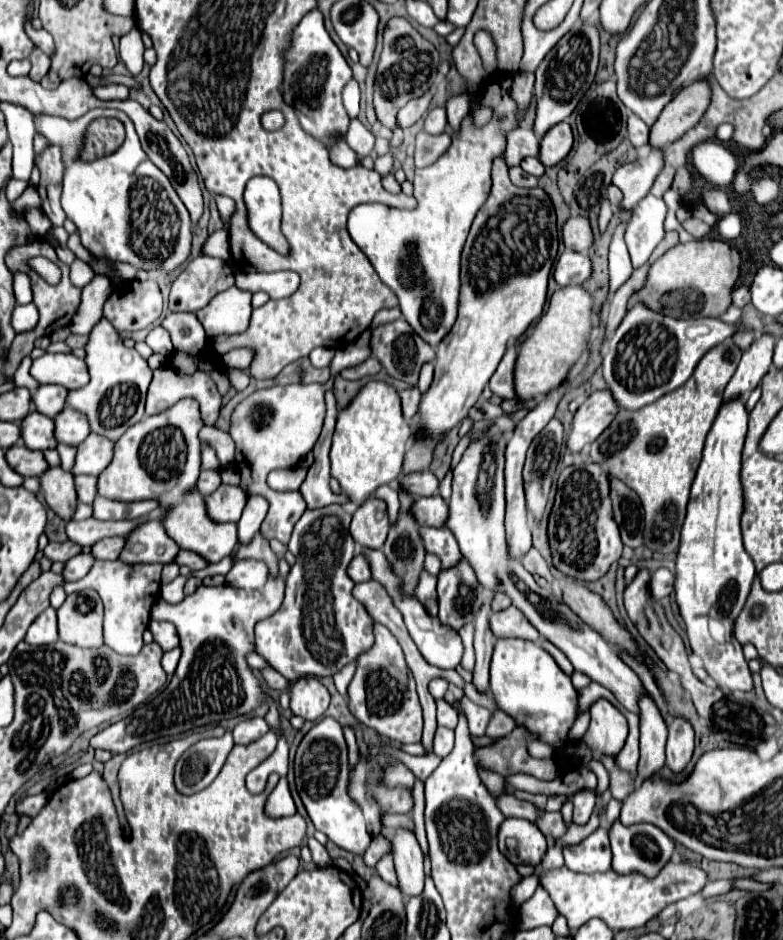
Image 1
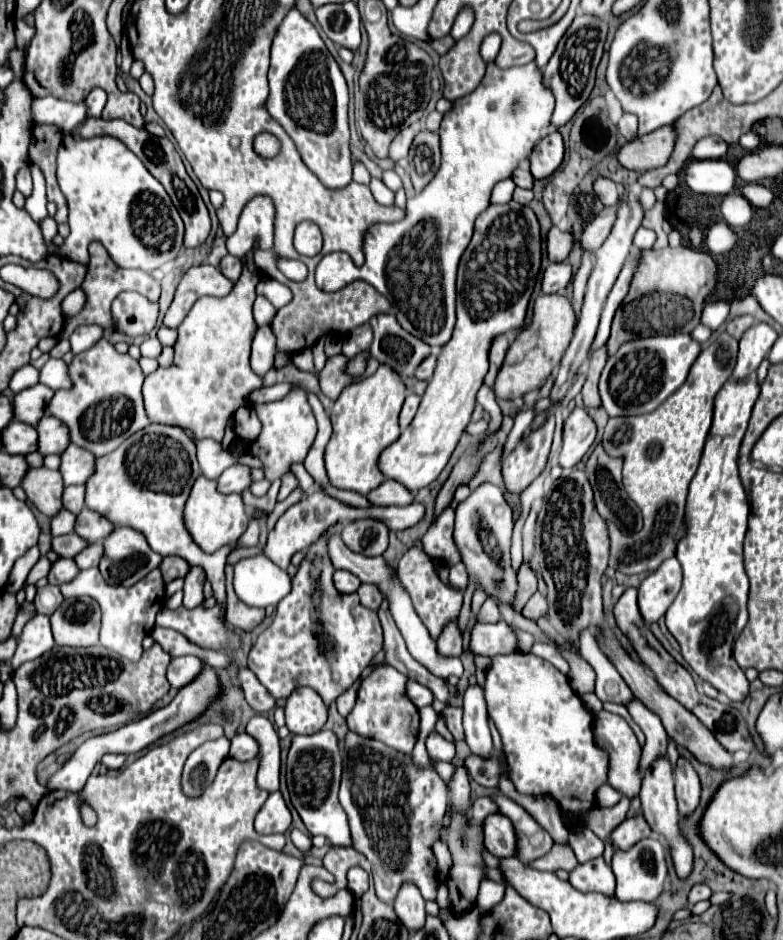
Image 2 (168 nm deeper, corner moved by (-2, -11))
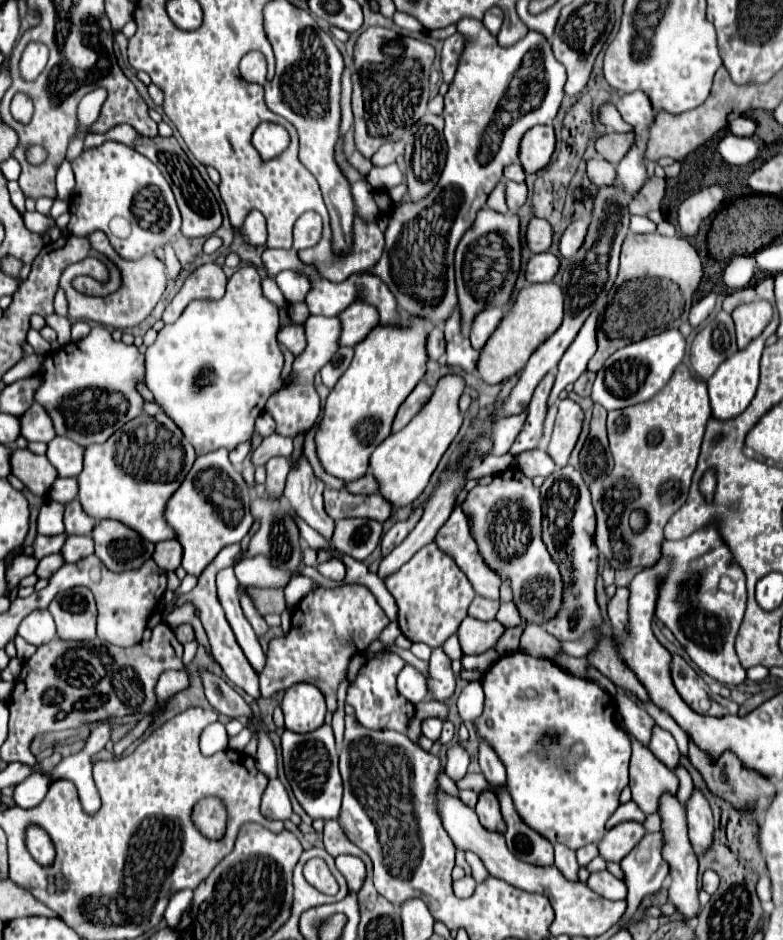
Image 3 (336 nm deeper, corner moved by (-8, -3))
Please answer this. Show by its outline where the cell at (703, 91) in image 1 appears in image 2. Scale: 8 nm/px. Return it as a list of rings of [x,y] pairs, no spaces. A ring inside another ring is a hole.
[[[672,126],[660,128],[656,132],[650,132],[646,136],[638,136],[632,142],[626,142],[618,148],[616,158],[618,162],[628,170],[650,170],[664,166],[674,150],[676,134]]]

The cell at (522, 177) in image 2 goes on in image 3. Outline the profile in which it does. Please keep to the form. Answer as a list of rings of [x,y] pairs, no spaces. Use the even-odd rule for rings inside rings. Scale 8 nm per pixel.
[[[510,164],[510,166],[506,166],[504,178],[506,180],[514,180],[514,182],[524,182],[526,180],[526,172],[524,172],[524,168],[520,164]]]

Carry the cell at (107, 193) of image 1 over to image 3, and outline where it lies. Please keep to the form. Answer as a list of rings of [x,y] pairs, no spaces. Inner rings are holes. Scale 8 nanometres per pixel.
[[[108,140],[102,146],[86,148],[70,164],[76,176],[76,188],[70,198],[72,220],[66,228],[68,234],[84,238],[96,230],[102,230],[110,238],[112,248],[124,260],[138,260],[146,254],[152,254],[156,248],[170,244],[172,238],[180,232],[180,210],[176,206],[170,184],[158,166],[154,166],[154,162],[150,162],[134,148]],[[114,216],[122,216],[130,222],[128,238],[118,238],[110,232],[108,224]]]

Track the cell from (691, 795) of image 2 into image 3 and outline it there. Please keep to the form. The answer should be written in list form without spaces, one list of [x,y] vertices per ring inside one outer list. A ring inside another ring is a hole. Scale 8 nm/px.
[[[694,788],[688,804],[686,804],[686,814],[688,814],[688,834],[690,842],[694,844],[696,852],[706,852],[712,844],[712,810],[702,794],[700,788]]]

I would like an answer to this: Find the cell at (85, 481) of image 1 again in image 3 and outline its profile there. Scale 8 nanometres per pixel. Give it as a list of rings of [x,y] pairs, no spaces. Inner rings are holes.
[[[58,478],[50,488],[50,498],[62,504],[70,504],[78,498],[78,480],[76,478]]]

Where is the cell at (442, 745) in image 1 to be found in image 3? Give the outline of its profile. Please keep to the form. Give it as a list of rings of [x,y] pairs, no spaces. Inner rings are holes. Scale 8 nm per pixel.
[[[428,718],[428,720],[424,720],[424,722],[422,722],[422,732],[424,732],[424,736],[428,736],[432,742],[436,742],[436,740],[440,738],[440,734],[442,734],[442,720],[438,720],[438,718]]]

